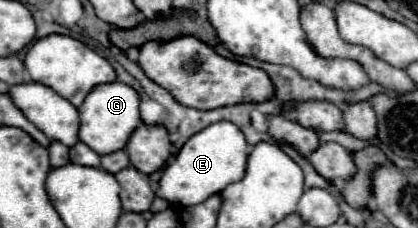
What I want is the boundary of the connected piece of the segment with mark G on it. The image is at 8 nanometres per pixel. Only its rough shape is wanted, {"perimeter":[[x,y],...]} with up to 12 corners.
{"perimeter":[[96,85],[78,107],[78,137],[98,155],[142,123],[138,93]]}

